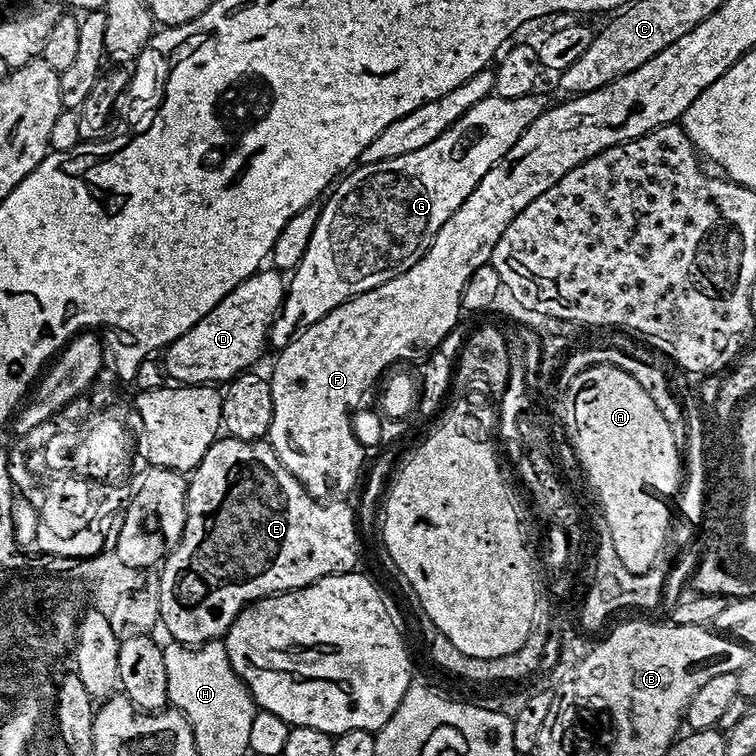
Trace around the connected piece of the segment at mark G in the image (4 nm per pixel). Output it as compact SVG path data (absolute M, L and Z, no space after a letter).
M529 94L522 98L490 95L470 106L470 110L459 116L445 132L438 134L434 142L426 142L422 150L410 150L410 154L402 154L398 158L373 164L361 163L353 167L331 189L332 197L323 201L324 209L319 209L316 225L310 234L310 242L298 266L291 269L284 303L268 330L267 343L271 347L273 344L273 349L276 350L285 348L293 336L321 320L326 313L344 304L350 297L382 286L390 282L390 278L401 276L403 272L410 270L410 266L417 264L432 245L432 239L438 234L440 227L452 217L453 212L460 209L462 202L476 189L480 179L516 145L521 134L545 112L546 103L544 104L542 97L536 95Z

